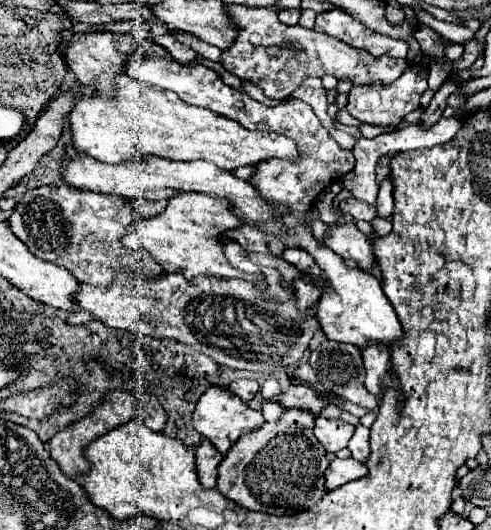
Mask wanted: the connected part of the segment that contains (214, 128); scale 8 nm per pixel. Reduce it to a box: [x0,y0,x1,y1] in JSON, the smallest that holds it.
[70,74,298,170]

